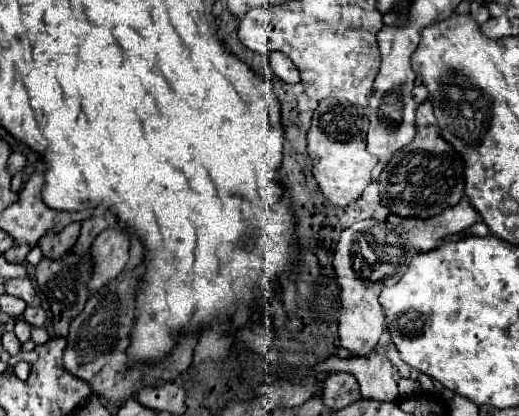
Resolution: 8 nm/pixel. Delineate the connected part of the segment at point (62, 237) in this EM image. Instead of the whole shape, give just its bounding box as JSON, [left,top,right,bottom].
[39,223,81,259]

